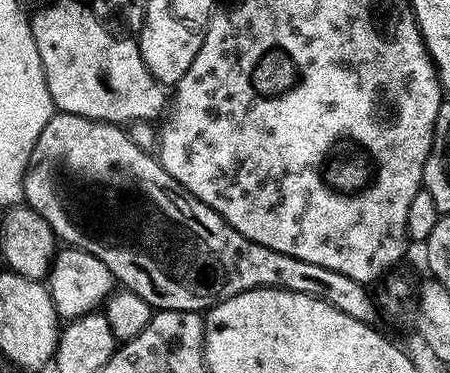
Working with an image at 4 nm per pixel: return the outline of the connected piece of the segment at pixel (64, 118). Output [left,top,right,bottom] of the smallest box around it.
[22,112,380,324]

